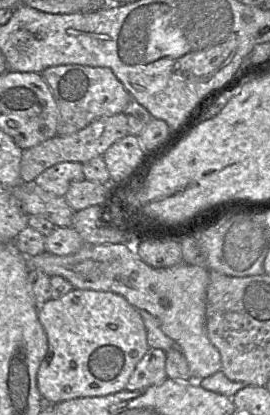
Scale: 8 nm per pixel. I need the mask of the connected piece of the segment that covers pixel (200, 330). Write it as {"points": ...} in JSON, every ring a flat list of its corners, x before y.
{"points":[[84,244,79,251,70,255,58,256,44,252,27,257,26,263,29,271,37,269,49,277,64,277,75,289,119,294,139,311,150,313,158,320,163,333,174,341,175,346,185,357,192,381,198,381,220,371,220,354,210,342,206,332,206,292,209,284,209,270,203,266,189,265,184,262,170,268,152,268,140,259,135,248,129,248,125,244]]}

